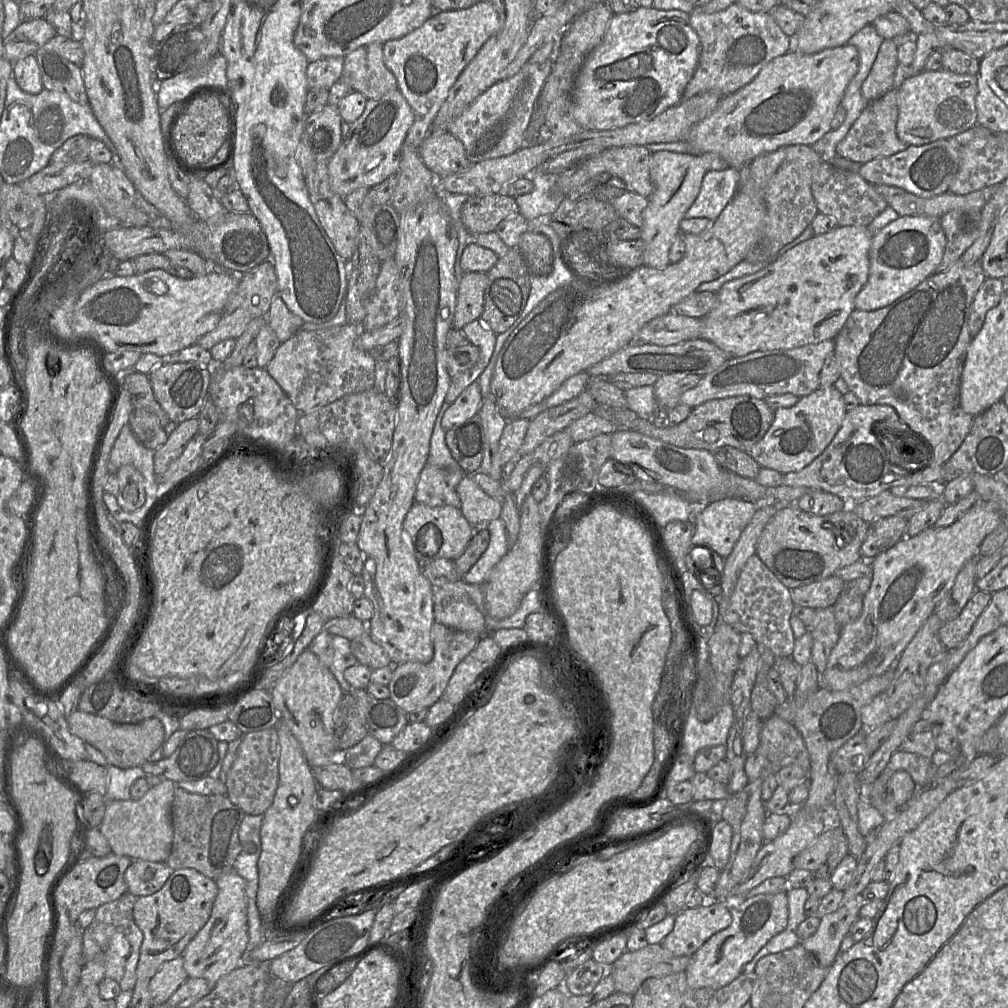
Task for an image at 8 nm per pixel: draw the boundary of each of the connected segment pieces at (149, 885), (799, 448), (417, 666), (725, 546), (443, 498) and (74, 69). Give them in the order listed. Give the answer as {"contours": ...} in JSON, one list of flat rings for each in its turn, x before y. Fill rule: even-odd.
{"contours":[[[134,860,124,875,127,892,136,897,151,895,162,888,173,871,165,862]],[[832,385,819,387,813,393,799,398,799,401,789,408,778,408,774,411,774,420,764,435,748,452,750,456,763,468,769,468,787,474,798,472,809,465,831,443,840,429,846,415,843,395]],[[434,622,431,627,434,647,432,660,428,663,409,661,395,665,392,679,388,684,389,698,405,713,431,707,441,699,455,668,475,648,481,637]],[[722,498,697,509,692,547,706,546,725,559,759,505,741,498]],[[426,464,422,469,415,492,415,502,427,506,454,506,460,508,456,488,467,475,462,469,446,469]],[[56,34,34,54,41,73,43,87,49,91,67,94,81,105,89,105,82,70,59,54,61,45,67,40]]]}

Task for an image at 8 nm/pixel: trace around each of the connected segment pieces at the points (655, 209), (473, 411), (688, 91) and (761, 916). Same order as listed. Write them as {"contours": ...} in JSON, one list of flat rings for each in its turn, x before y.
{"contours":[[[657,151,650,155,649,168,654,190,642,213,643,225,640,239,644,243,643,265,663,269,669,261,669,250,673,240,680,235,680,222,697,198,706,172,724,170,729,164,719,155]],[[473,382,456,398,445,412,441,425,447,431,478,414,482,402,478,382]],[[735,2,728,8,706,13,694,7,690,26,700,39,698,66,684,91,684,98,715,91,728,96,751,82,772,59,793,48,793,38,786,35,769,12,752,12]],[[759,894,730,905,732,922,729,927,712,935,691,957,685,970,688,985,693,989,717,991,742,974,745,964,788,922,788,894]]]}

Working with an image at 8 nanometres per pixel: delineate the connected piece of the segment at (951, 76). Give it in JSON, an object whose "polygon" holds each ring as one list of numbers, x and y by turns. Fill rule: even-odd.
{"polygon":[[942,69,923,70,906,78,897,93,899,113,896,133,907,145,921,146,948,139,977,124,976,75,956,74]]}

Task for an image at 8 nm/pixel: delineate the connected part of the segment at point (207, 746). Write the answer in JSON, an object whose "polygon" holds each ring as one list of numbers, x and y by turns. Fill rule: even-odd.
{"polygon":[[208,729,192,730,169,757,147,761,141,768,146,774,173,782,207,778,219,760,218,743]]}

